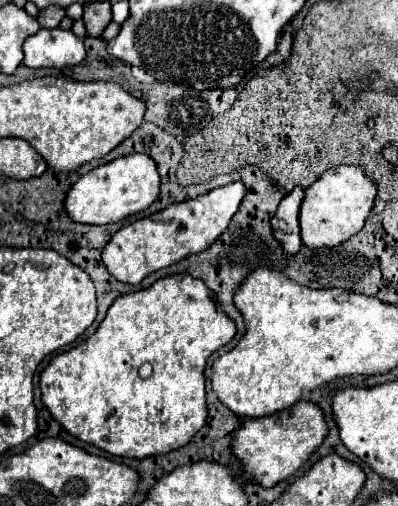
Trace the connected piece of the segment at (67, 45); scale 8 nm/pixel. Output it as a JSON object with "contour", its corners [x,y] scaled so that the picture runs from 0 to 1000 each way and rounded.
{"contour":[[[101,55],[60,79],[60,119],[70,134],[161,134],[201,126],[216,111],[211,79],[181,59]]]}

